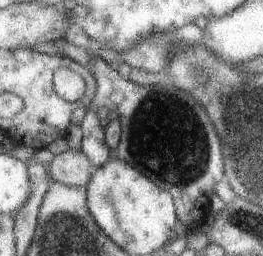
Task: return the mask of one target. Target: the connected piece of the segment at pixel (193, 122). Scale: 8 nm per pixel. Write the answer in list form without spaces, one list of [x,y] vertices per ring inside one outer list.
[[[86,50],[86,53],[91,58],[93,74],[97,80],[97,90],[90,107],[99,110],[105,106],[109,111],[115,111],[122,124],[122,138],[115,150],[111,150],[111,158],[128,162],[154,180],[163,190],[170,192],[177,201],[181,223],[187,230],[199,230],[203,220],[210,214],[209,197],[215,194],[213,186],[226,174],[226,152],[223,152],[222,136],[219,136],[218,128],[215,128],[215,122],[211,120],[207,108],[191,92],[181,90],[168,81],[149,86],[135,84],[113,70],[111,64],[101,56],[95,56],[91,50]]]

